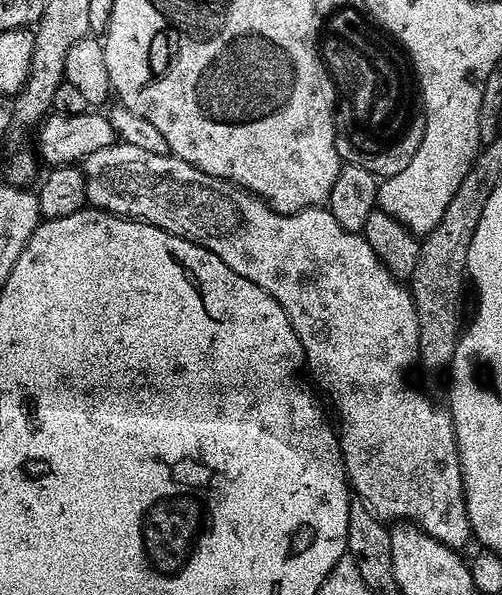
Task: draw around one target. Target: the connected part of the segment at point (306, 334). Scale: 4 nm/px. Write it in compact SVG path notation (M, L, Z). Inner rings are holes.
M117 141L106 149L98 149L98 153L90 153L82 161L82 170L86 181L86 197L91 206L98 207L101 211L108 211L112 215L123 215L125 219L139 219L141 223L149 223L166 233L177 235L186 241L196 243L199 247L204 247L222 261L226 261L226 265L230 265L230 269L234 269L234 273L238 273L238 277L246 277L246 281L254 281L254 285L258 285L258 289L266 289L266 293L270 293L270 297L274 297L274 301L278 301L278 305L282 305L286 317L290 317L290 325L294 325L294 333L298 337L298 341L304 347L304 361L307 370L309 372L312 370L313 377L320 382L322 390L328 391L333 405L336 406L336 415L340 418L338 438L340 452L344 458L344 471L348 474L351 490L359 502L364 503L378 518L385 521L407 521L416 524L426 533L430 533L430 537L442 541L448 547L464 549L468 539L470 543L473 538L472 526L464 500L464 478L460 468L460 450L456 444L451 414L443 406L441 406L442 408L435 407L412 384L412 366L420 359L420 346L418 345L418 313L412 300L411 290L388 272L388 266L377 257L374 249L370 249L363 234L342 229L342 225L338 225L338 221L334 221L332 214L323 206L308 207L304 211L297 211L295 215L284 215L269 207L264 200L253 195L251 191L246 191L235 185L229 186L223 179L210 177L199 171L194 165L177 159L171 153L167 155L146 153L146 149L137 149L129 143Z

